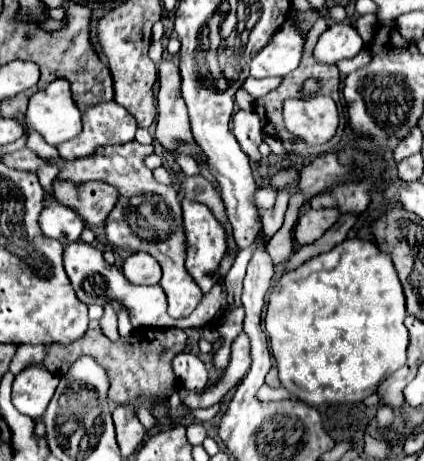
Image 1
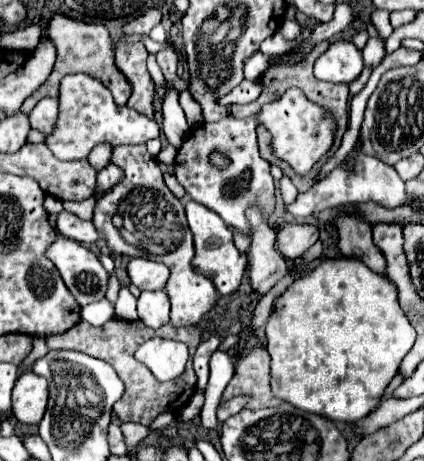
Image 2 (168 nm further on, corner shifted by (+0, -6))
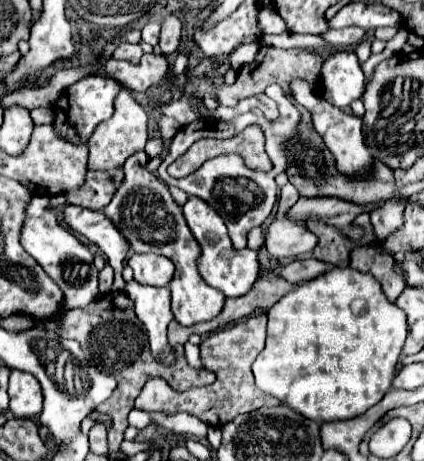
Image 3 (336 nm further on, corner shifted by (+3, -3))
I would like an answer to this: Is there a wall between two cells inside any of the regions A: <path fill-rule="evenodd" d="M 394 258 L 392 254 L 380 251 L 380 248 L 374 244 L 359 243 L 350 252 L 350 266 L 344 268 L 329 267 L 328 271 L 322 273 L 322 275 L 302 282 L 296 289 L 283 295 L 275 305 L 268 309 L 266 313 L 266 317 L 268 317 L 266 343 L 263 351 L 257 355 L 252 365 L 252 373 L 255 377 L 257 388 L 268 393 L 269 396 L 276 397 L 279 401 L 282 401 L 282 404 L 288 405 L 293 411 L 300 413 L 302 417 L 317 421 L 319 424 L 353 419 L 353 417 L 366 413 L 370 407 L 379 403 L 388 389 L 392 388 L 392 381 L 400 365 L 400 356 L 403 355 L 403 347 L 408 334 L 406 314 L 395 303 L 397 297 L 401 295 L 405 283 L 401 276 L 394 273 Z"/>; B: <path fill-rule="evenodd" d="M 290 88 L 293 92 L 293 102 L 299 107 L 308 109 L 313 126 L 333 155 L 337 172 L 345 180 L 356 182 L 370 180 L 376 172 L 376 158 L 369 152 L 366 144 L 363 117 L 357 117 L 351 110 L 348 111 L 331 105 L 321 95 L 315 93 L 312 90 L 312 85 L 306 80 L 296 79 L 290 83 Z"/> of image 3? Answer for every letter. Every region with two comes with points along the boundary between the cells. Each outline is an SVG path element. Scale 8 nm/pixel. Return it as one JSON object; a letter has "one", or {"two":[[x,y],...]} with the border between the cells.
{"A":{"two":[[349,266],[363,272],[368,272],[380,284],[384,294],[394,303]]},"B":"one"}

